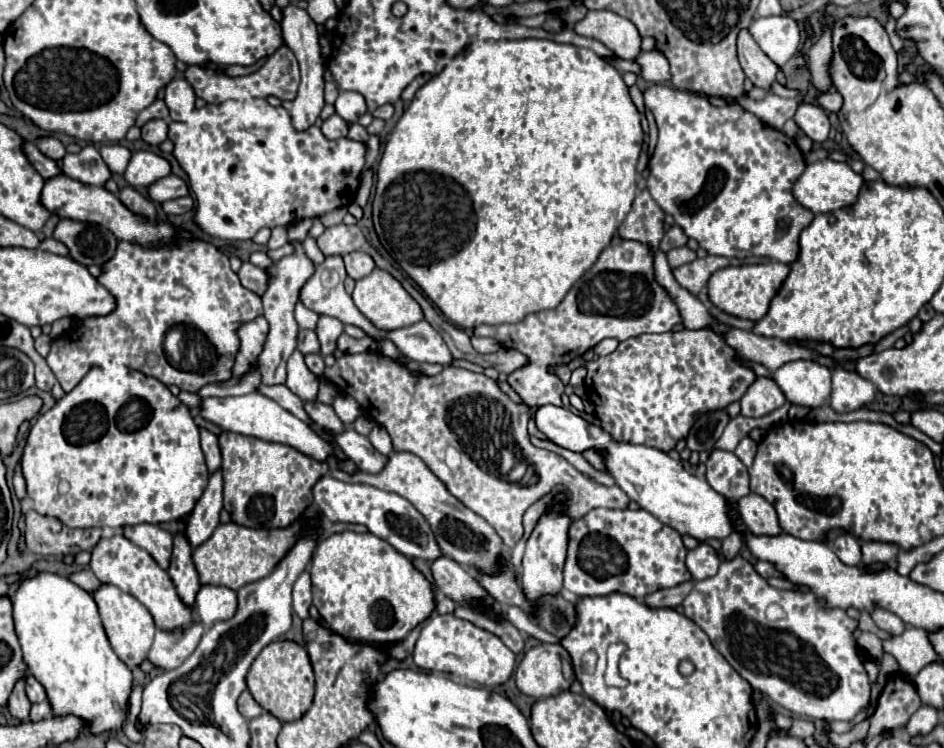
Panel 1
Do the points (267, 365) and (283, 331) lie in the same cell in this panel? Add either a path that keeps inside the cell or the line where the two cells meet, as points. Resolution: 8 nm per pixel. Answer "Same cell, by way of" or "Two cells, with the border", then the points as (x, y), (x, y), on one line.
Same cell, by way of (276, 349)

